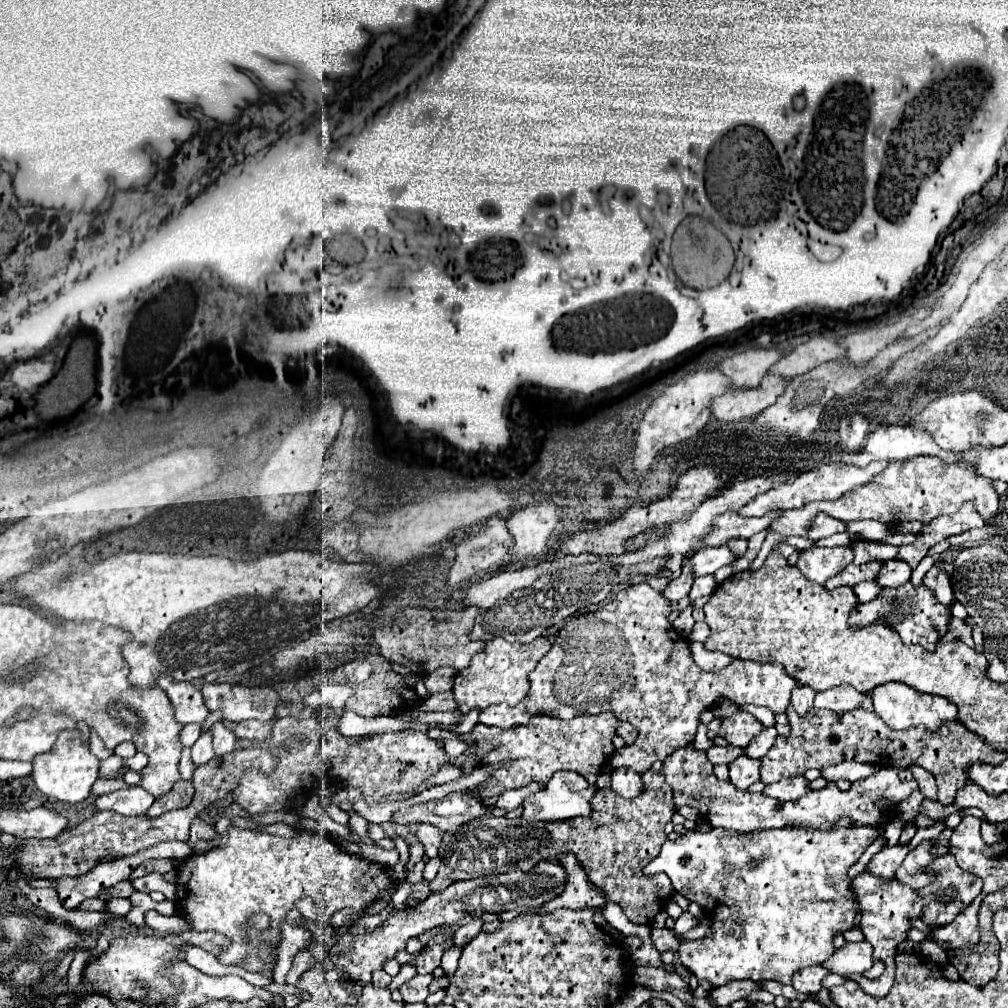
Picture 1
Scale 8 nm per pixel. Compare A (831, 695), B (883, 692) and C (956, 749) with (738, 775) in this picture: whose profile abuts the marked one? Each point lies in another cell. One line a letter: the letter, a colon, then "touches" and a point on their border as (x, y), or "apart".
A: apart
B: apart
C: touches (760, 769)

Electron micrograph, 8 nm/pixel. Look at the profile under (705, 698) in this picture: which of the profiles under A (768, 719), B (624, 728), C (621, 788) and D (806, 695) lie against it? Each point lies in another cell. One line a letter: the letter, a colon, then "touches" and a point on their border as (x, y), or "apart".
A: touches (759, 706)
B: touches (635, 728)
C: touches (629, 768)
D: touches (791, 693)

